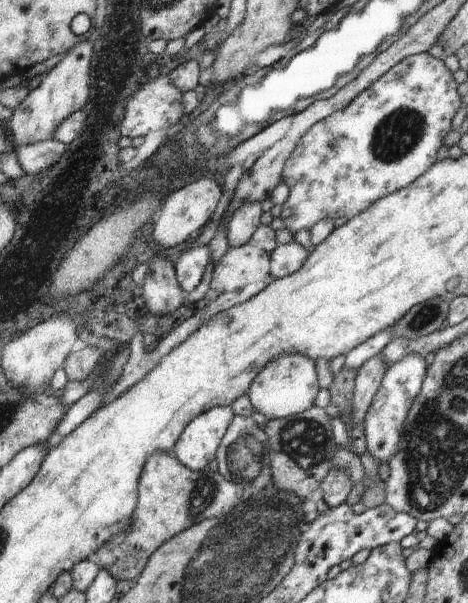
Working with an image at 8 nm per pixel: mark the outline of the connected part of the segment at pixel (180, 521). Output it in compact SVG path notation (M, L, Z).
M153 452L139 478L137 507L131 516L131 526L97 550L98 566L111 572L117 581L133 582L159 546L193 524L228 514L243 502L243 489L244 484L226 480L219 472L211 472L209 467L189 470L172 452Z

